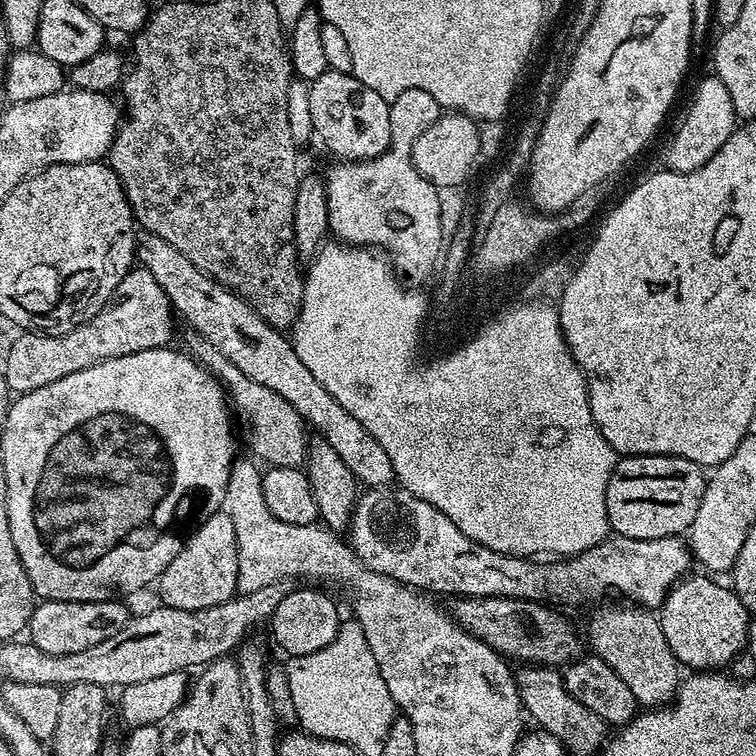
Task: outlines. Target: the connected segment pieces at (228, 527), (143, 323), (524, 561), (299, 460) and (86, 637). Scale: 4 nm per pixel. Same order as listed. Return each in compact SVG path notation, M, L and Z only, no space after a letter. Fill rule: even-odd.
M221 510L197 524L185 539L182 550L174 554L170 566L160 575L159 603L166 608L182 608L186 602L223 602L237 595L238 550L234 522Z
M142 266L133 267L124 275L122 282L118 282L108 304L82 326L57 336L31 330L20 334L4 356L2 379L8 384L9 393L23 394L38 390L38 386L50 386L50 382L58 382L58 378L66 378L66 374L78 374L78 370L98 366L98 362L106 362L110 358L169 347L173 343L172 320L174 309L166 298L166 290L158 286L150 270Z
M381 486L378 488L368 488L367 491L357 499L356 509L352 511L352 521L348 523L346 529L346 540L350 545L356 557L360 559L366 567L374 570L383 576L389 576L399 582L399 584L407 584L409 588L415 588L424 594L433 594L437 592L440 596L448 596L447 598L459 598L461 596L509 596L515 600L538 600L541 602L556 602L552 600L561 600L564 604L584 604L587 600L600 600L596 602L604 602L607 596L625 596L625 601L631 602L633 605L649 610L659 609L664 603L664 599L668 596L674 585L680 583L685 576L689 575L690 569L693 567L694 557L690 551L689 545L685 543L680 536L667 536L666 538L650 538L649 540L639 540L638 538L626 538L625 536L613 535L611 538L602 541L598 546L594 546L585 552L578 552L569 555L567 558L556 558L553 564L535 564L535 559L525 558L515 554L506 552L495 552L486 546L482 546L478 542L474 542L470 538L466 538L466 534L462 534L462 530L458 530L456 523L450 518L446 518L446 514L442 514L442 510L438 510L430 502L426 502L422 498L418 498L414 494L410 494L405 489L396 486Z
M201 343L199 347L200 349L194 352L195 359L219 380L234 413L235 423L239 431L240 428L244 431L244 440L253 452L251 455L257 461L265 460L265 465L273 468L300 468L305 463L310 440L309 437L304 437L306 424L301 420L298 410L294 410L294 406L290 406L290 402L282 398L282 394L266 390L266 386L254 382L254 378L246 378L246 374L242 374L242 370L238 370L234 362L222 358L222 354L214 350L214 346Z
M116 598L90 602L41 599L28 620L26 632L32 635L29 636L30 643L46 654L78 654L78 650L86 650L86 646L106 642L106 638L118 634L118 630L128 625L130 612L120 604L123 603Z

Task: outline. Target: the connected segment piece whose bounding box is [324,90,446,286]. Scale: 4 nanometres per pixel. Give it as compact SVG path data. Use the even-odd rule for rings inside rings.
M402 90L390 102L390 146L373 160L353 160L333 163L333 168L326 172L324 185L328 195L328 226L331 235L337 241L348 246L367 246L390 257L390 263L405 281L413 280L413 285L420 283L432 272L432 267L442 260L442 249L446 244L444 234L444 212L440 209L441 193L418 170L412 161L414 142L434 126L442 114L439 102L426 90Z

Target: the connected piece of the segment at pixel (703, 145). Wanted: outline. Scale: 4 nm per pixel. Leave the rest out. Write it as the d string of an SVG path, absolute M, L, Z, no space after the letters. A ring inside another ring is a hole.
M715 74L708 77L696 88L692 101L688 104L688 113L664 156L663 167L670 172L693 172L698 166L706 166L722 146L730 138L732 131L738 126L738 117L734 110L734 102L730 102L730 90L722 86L722 82Z

